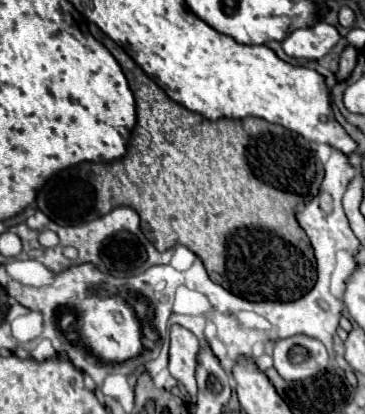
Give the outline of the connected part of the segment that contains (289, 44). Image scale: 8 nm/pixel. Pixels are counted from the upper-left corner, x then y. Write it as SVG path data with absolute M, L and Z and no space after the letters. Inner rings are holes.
M323 21L315 23L313 27L303 27L291 31L283 41L281 47L291 57L303 59L321 59L329 49L339 41L339 33L333 25Z

